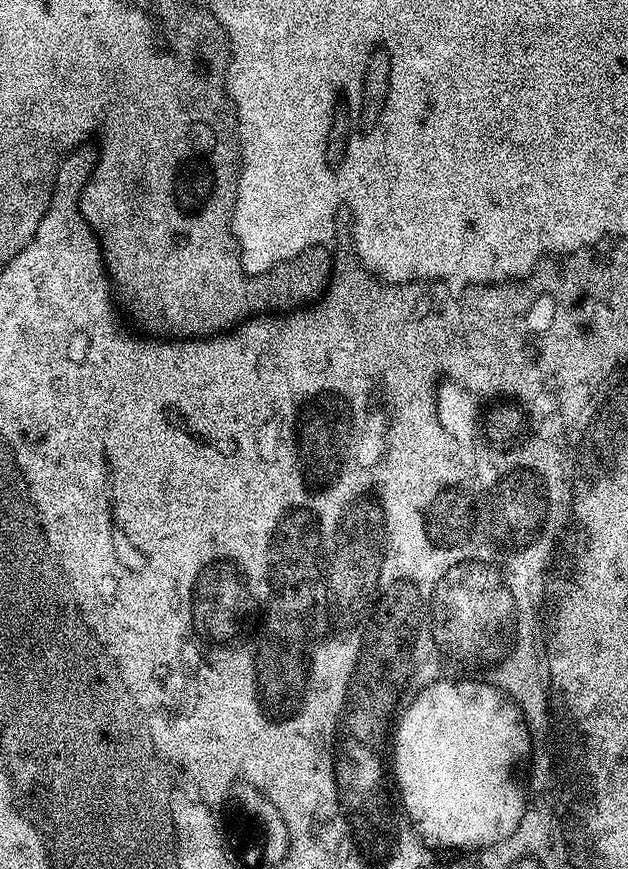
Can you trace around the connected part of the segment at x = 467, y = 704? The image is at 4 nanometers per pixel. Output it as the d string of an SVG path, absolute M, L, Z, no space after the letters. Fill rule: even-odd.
M436 684L436 685L435 685L435 686L433 686L433 687L432 687L432 688L428 688L428 692L424 692L424 696L420 696L420 700L416 700L416 704L412 704L412 708L408 708L408 716L404 716L404 721L406 721L406 723L407 723L407 724L400 724L400 736L399 736L399 738L398 738L398 739L397 739L397 740L392 740L392 741L391 741L391 744L390 744L390 760L391 760L391 764L390 764L390 768L391 768L391 771L392 771L392 772L393 772L393 773L394 773L394 784L395 784L395 787L396 787L396 788L397 788L397 789L399 789L399 791L400 791L400 788L401 788L401 790L402 790L402 791L404 791L404 796L405 796L405 798L406 798L406 799L408 799L408 801L406 801L406 802L405 802L405 801L403 801L403 804L402 804L402 811L403 811L403 813L404 813L404 815L405 815L405 816L407 816L407 817L408 817L408 822L409 822L409 824L411 824L411 825L412 825L412 827L413 827L413 828L415 828L415 829L417 829L417 830L418 830L418 832L419 832L419 838L420 838L420 840L421 840L421 841L422 841L422 843L424 843L424 846L425 846L425 848L427 848L427 849L429 849L429 850L440 850L440 849L436 849L436 848L464 848L464 849L460 849L460 850L483 850L483 849L486 849L486 848L492 848L492 847L493 847L493 846L495 846L495 844L500 844L500 843L501 843L501 842L503 842L503 840L505 840L505 839L506 839L506 838L507 838L507 836L509 836L509 835L510 835L510 834L514 834L514 830L518 830L518 826L519 826L519 825L520 825L520 819L521 819L521 818L523 818L523 816L524 816L524 814L525 814L525 811L526 811L526 792L525 792L525 789L523 789L523 788L520 788L520 787L519 787L519 786L518 786L518 785L516 785L516 784L512 784L512 764L516 764L516 760L520 760L520 756L524 756L524 752L528 752L528 735L527 735L527 734L525 734L525 732L524 732L524 724L520 724L520 712L516 712L516 708L512 708L512 704L508 704L508 700L504 700L504 699L502 699L502 698L501 698L501 697L500 697L500 695L499 695L499 694L497 694L497 692L492 692L492 688L484 688L484 687L482 687L482 686L470 686L470 685L468 685L468 684ZM416 727L420 727L420 736L421 736L421 740L420 740L420 744L421 744L421 748L420 748L420 752L415 752L415 750L414 750L414 749L412 749L412 748L407 748L407 746L406 746L406 745L407 745L407 744L412 744L412 743L414 743L414 742L415 742L415 740L416 740L416 736L415 736L415 734L414 734L414 733L412 733L412 730L414 730L414 728L416 728Z

